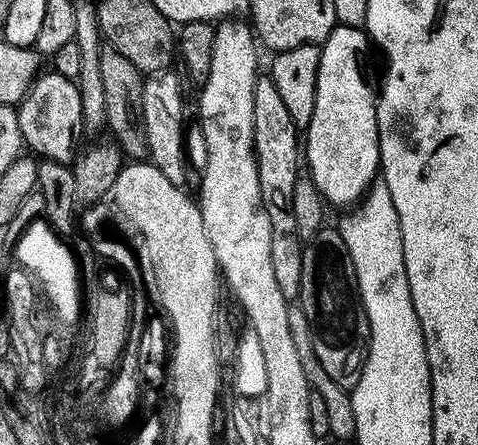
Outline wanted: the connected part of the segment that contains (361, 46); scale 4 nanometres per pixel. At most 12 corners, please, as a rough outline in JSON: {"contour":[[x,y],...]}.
{"contour":[[368,36],[320,45],[304,164],[330,206],[361,201],[382,159]]}

